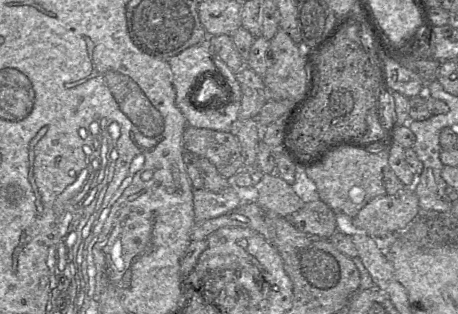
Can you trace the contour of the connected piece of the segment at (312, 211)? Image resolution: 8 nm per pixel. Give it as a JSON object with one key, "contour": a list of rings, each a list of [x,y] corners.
{"contour":[[[322,200],[306,202],[288,218],[301,232],[329,239],[337,231],[335,212]]]}

